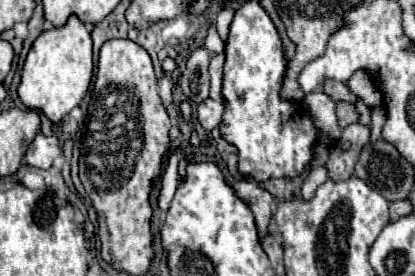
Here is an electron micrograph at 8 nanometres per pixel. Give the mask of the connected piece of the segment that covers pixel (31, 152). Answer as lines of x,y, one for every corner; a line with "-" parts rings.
39,133
27,147
27,151
23,155
23,163
37,167
37,169
49,169
59,155
63,155
63,151
59,147
59,139
53,135
47,137
47,135

